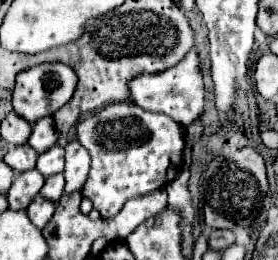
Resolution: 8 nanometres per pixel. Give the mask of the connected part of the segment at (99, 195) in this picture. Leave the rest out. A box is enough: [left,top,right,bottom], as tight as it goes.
[77,104,185,218]

